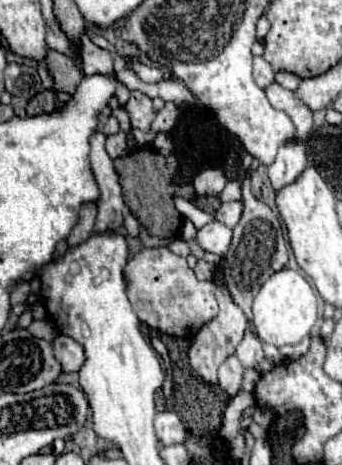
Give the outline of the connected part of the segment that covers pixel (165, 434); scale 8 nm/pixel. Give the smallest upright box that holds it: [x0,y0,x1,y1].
[154,411,186,445]

